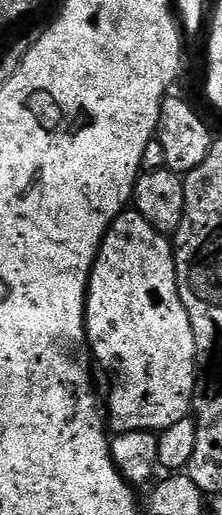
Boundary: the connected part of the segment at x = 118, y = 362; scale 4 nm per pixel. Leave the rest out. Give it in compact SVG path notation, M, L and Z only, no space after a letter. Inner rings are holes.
M125 210L111 224L107 237L99 247L99 257L95 260L95 268L91 272L91 287L87 290L87 335L89 347L94 359L111 372L111 380L115 385L111 388L111 412L109 408L109 424L116 433L145 430L162 434L169 426L188 419L191 408L191 399L195 396L195 371L199 368L199 344L195 341L195 328L191 325L191 316L183 305L183 296L179 293L179 272L175 269L175 252L171 244L160 231L142 212L138 210Z

